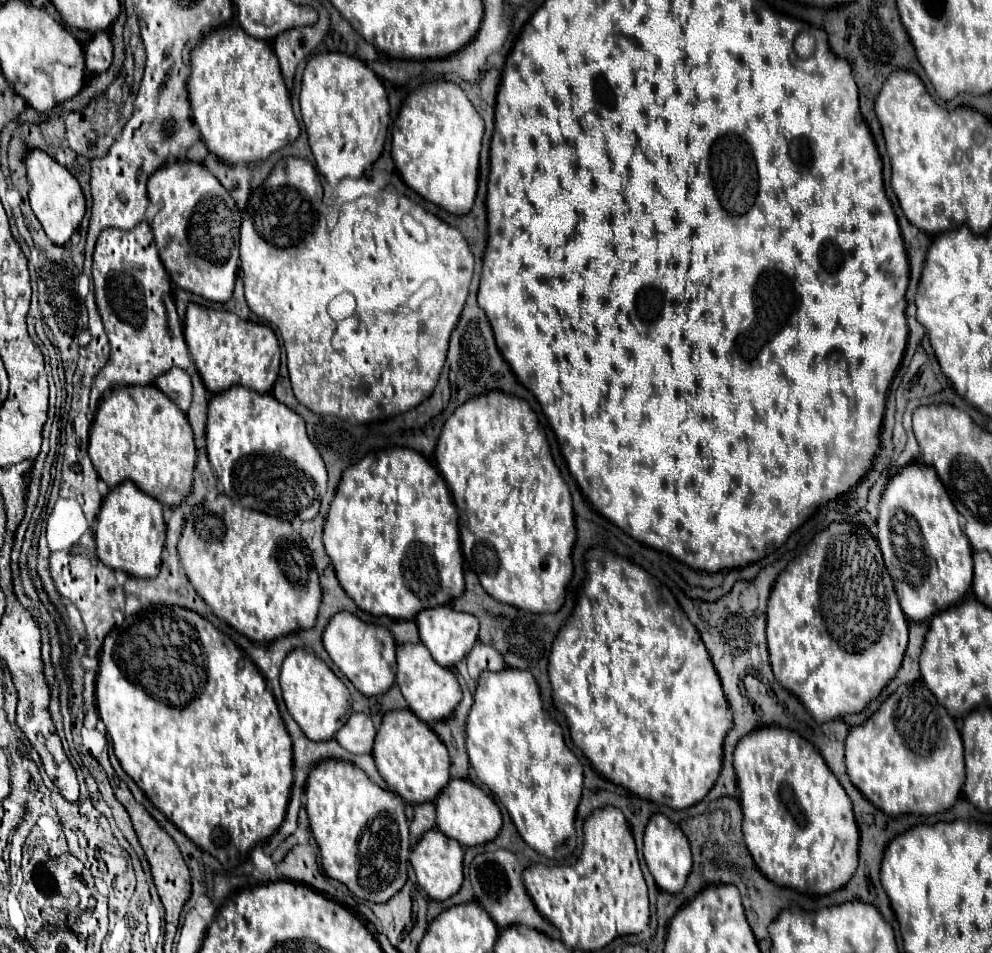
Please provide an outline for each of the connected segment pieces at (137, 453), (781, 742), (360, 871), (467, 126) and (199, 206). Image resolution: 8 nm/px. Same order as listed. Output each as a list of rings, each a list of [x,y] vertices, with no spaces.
[[[156,386],[114,388],[102,400],[94,418],[88,454],[98,476],[108,484],[108,488],[116,488],[120,482],[132,480],[146,494],[172,508],[192,492],[192,474],[196,466],[192,428],[186,414],[158,392]]]
[[[764,726],[738,742],[734,768],[738,776],[740,806],[744,812],[742,834],[758,870],[774,884],[806,894],[830,894],[844,888],[856,874],[860,832],[854,820],[852,800],[826,766],[822,754],[798,732]]]
[[[326,760],[322,764],[316,764],[308,776],[306,810],[312,834],[320,848],[324,872],[330,878],[342,882],[354,896],[374,904],[388,902],[404,886],[410,854],[410,828],[404,816],[404,802],[400,796],[394,796],[390,790],[374,784],[364,770],[350,762]]]
[[[430,82],[420,86],[404,100],[392,130],[392,158],[404,182],[424,200],[440,206],[450,214],[468,214],[478,190],[478,156],[482,136],[484,122],[462,88],[452,82]]]
[[[174,162],[150,176],[148,198],[156,208],[150,226],[172,282],[210,302],[228,302],[238,274],[238,230],[242,222],[228,190],[204,164]]]

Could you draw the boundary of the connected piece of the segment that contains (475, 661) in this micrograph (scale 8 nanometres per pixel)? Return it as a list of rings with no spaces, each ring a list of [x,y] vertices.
[[[476,642],[472,652],[468,654],[468,674],[472,680],[478,680],[478,676],[484,672],[484,670],[492,670],[492,672],[500,672],[506,668],[506,662],[502,658],[502,654],[488,646],[488,644],[482,644],[482,642]]]

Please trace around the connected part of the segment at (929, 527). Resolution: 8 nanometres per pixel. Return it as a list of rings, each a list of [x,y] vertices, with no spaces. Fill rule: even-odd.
[[[908,464],[896,476],[890,478],[890,482],[882,494],[876,538],[878,538],[878,546],[882,550],[882,556],[884,556],[884,564],[894,580],[894,590],[896,590],[898,602],[910,622],[930,620],[930,616],[934,616],[934,612],[940,612],[942,608],[950,608],[950,606],[962,602],[962,598],[971,588],[973,551],[960,526],[960,518],[962,516],[950,502],[942,482],[938,480],[934,468],[930,468],[930,466]]]

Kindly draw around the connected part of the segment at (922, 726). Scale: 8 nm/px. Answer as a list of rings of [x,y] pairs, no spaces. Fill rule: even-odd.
[[[924,682],[900,686],[876,714],[872,714],[862,726],[854,726],[846,738],[846,770],[852,784],[882,812],[896,818],[900,814],[938,814],[952,808],[960,796],[964,784],[964,752],[960,732],[950,718],[948,734],[948,712],[938,704],[934,694]]]

